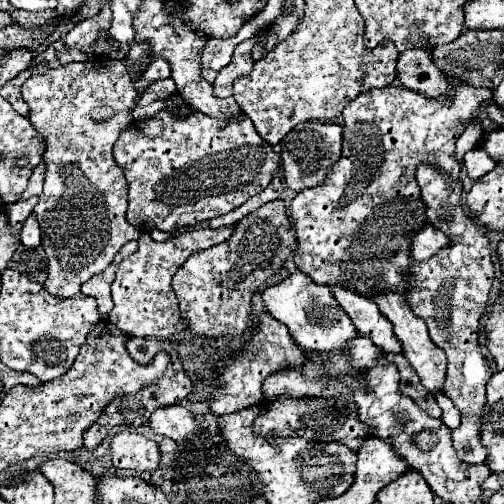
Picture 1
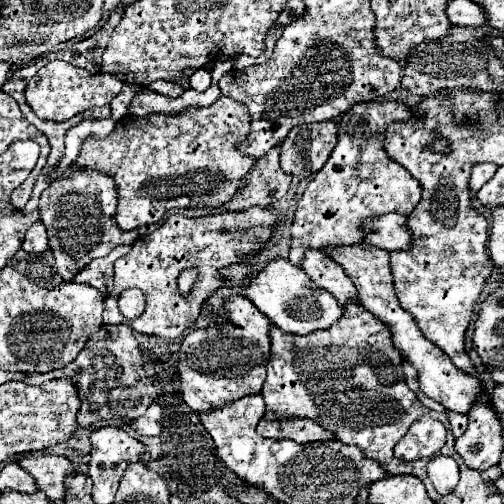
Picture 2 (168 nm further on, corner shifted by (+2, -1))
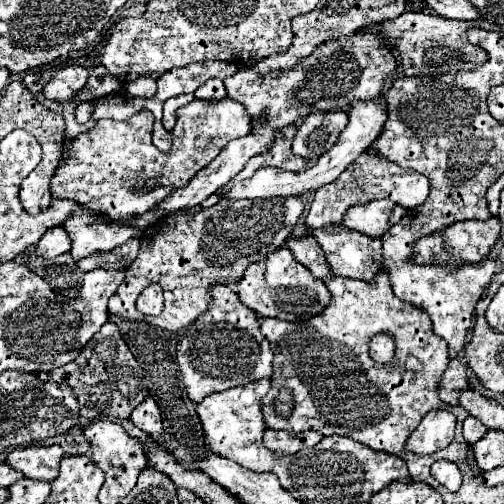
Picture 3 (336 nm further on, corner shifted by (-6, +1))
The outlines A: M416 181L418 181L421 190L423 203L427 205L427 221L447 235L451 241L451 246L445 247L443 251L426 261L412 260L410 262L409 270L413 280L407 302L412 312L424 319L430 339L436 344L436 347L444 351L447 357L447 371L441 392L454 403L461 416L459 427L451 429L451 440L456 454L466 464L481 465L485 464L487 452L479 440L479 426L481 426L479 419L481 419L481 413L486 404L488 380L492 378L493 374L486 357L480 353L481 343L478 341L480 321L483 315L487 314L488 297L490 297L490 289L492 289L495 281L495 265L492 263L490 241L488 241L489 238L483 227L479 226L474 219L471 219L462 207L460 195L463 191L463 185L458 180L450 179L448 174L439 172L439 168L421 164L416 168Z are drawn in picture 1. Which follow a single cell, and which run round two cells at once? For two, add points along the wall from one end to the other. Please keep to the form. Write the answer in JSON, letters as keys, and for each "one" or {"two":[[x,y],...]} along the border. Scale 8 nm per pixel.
{"A":"one"}

